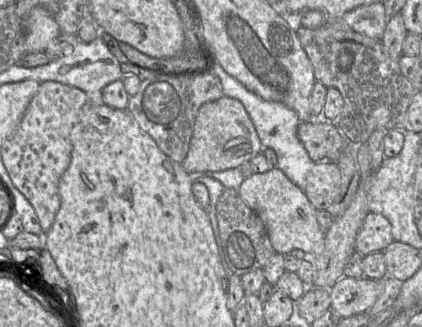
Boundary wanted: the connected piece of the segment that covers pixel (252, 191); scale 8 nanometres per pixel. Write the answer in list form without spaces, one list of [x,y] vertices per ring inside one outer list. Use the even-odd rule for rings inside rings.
[[[274,167],[264,173],[252,174],[244,179],[238,193],[263,222],[276,253],[287,255],[293,249],[301,249],[314,258],[323,252],[326,231],[318,223],[318,211],[304,191],[292,183],[280,169]]]

